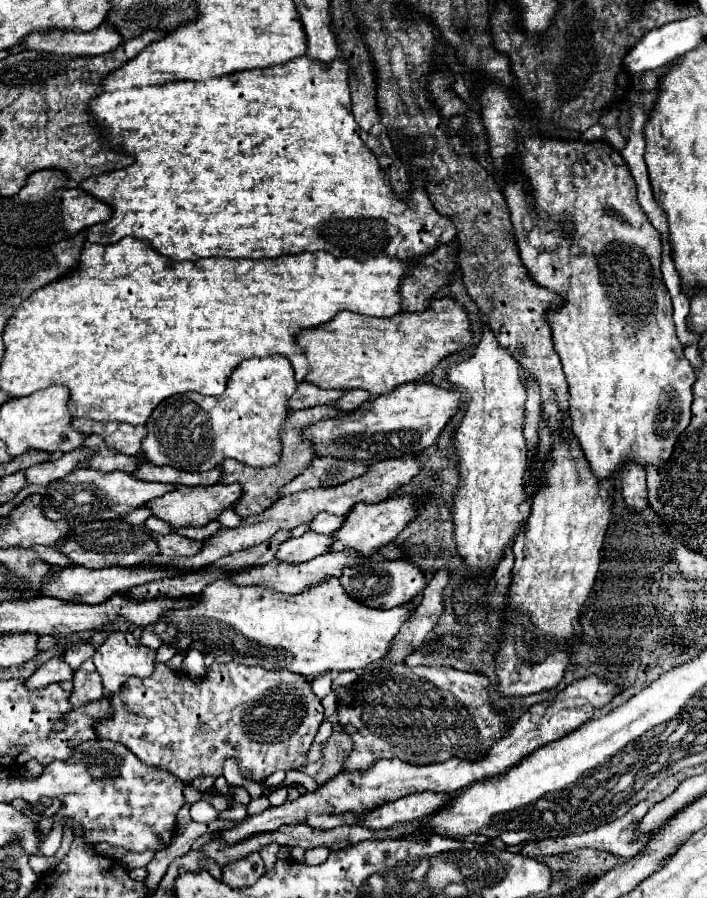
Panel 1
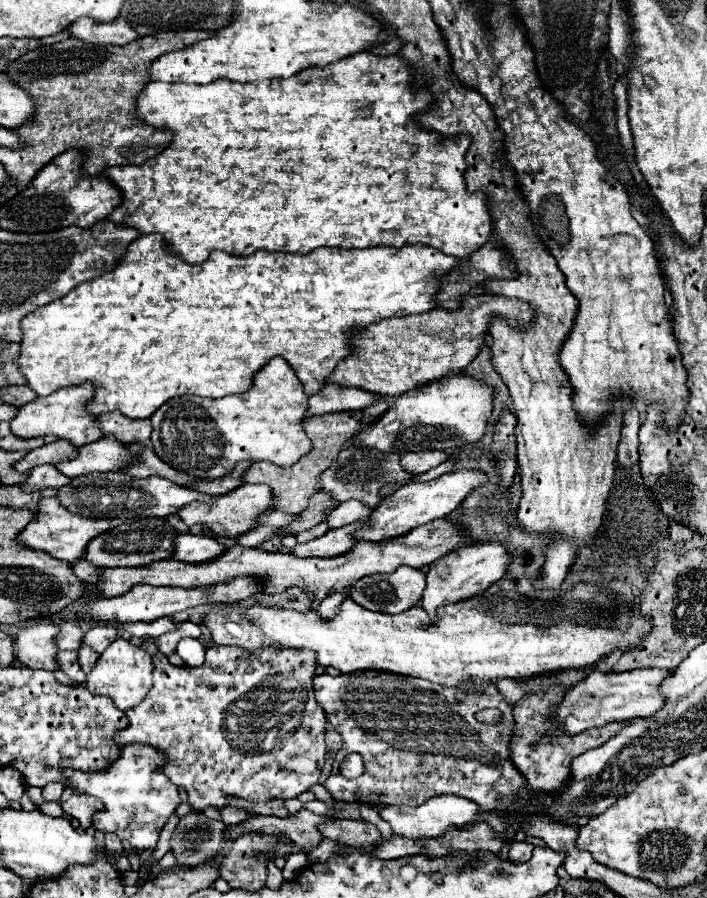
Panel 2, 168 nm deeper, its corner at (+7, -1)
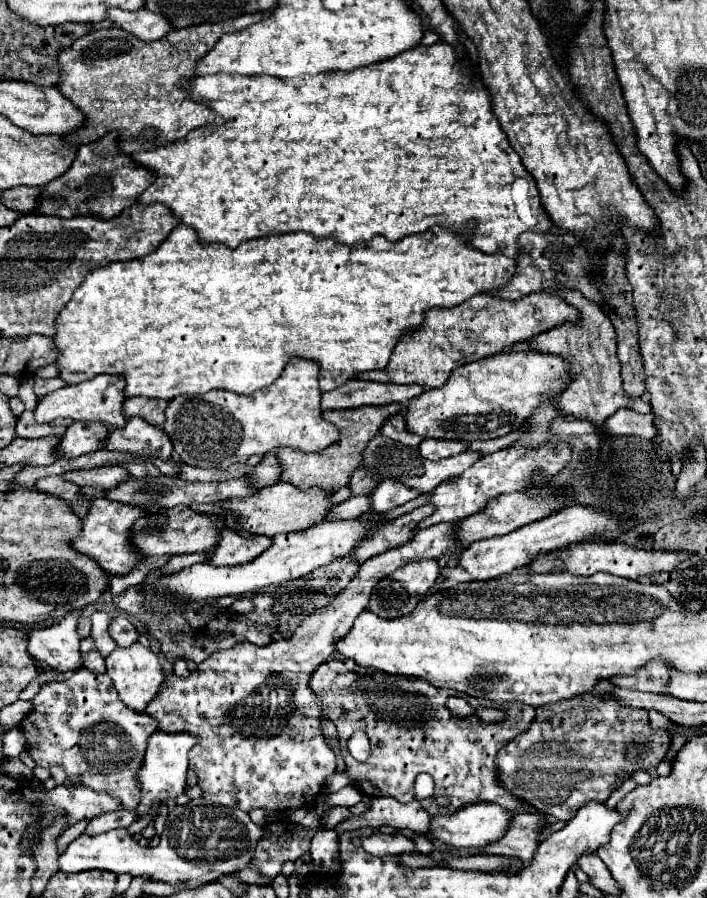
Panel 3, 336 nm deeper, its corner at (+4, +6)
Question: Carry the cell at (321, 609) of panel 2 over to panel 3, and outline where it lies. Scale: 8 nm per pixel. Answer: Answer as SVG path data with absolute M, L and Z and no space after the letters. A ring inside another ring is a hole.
M440 523L428 529L420 529L416 537L404 547L390 549L380 553L360 565L360 573L348 583L348 587L336 595L336 599L318 613L308 615L296 633L290 639L272 641L270 645L258 647L252 643L238 643L232 649L216 651L211 657L216 659L216 669L200 667L192 671L190 677L168 677L164 681L158 697L148 705L146 713L154 717L162 731L168 733L190 733L198 737L198 745L190 751L190 767L198 775L198 785L204 791L204 799L210 803L252 811L256 807L268 811L288 811L300 807L314 807L316 797L322 791L322 785L328 775L336 771L336 755L326 745L320 729L320 699L310 691L308 679L314 667L328 661L336 651L336 639L342 639L354 619L368 609L368 599L372 595L372 587L384 579L384 575L392 575L402 563L420 561L420 559L440 559L444 555L458 555L464 551L456 541L456 525L458 523Z

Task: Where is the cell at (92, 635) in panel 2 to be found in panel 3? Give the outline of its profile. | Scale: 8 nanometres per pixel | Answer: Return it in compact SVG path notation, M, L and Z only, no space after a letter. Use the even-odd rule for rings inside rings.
M118 617L118 619L112 621L112 625L110 625L110 635L112 635L112 639L114 639L120 647L130 647L130 645L136 643L138 637L140 637L140 633L138 633L138 629L134 627L134 623L128 621L126 617Z

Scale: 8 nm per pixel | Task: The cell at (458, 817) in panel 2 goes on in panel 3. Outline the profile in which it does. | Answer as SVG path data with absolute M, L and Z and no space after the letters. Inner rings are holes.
M476 803L476 805L464 807L462 811L456 811L450 817L442 817L442 815L432 817L430 833L434 837L438 837L440 841L446 841L454 847L484 847L484 845L492 845L504 837L504 833L508 831L508 827L512 823L512 817L514 817L514 811L502 809L492 803Z

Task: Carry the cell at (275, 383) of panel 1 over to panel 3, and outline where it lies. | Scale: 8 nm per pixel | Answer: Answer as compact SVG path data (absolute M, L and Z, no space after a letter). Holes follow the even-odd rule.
M290 359L282 375L268 387L258 389L252 395L238 395L232 391L210 391L204 395L182 395L170 401L170 407L166 409L166 423L164 431L172 439L174 455L194 467L210 469L228 469L234 463L246 463L252 455L268 453L276 447L294 447L302 451L320 451L330 447L340 439L338 429L322 419L320 409L320 385L318 385L318 373L320 367L316 361L306 359Z

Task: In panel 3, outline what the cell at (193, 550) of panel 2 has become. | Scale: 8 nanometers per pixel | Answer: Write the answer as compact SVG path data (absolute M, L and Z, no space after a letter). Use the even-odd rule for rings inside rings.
M226 529L222 533L222 541L212 547L212 565L240 565L240 563L250 563L260 555L264 549L272 545L272 539L254 535L254 537L242 537L234 533L232 529Z

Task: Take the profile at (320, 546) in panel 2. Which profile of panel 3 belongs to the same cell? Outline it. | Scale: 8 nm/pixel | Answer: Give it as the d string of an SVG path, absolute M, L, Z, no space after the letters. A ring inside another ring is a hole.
M424 505L424 507L414 509L412 513L406 513L398 519L388 521L384 527L378 527L372 533L372 539L368 537L360 543L360 547L356 547L354 559L364 563L364 559L368 559L372 555L380 555L392 547L400 547L400 545L412 541L412 537L414 537L412 527L416 527L416 523L420 523L420 519L426 519L428 515L432 515L432 507Z

